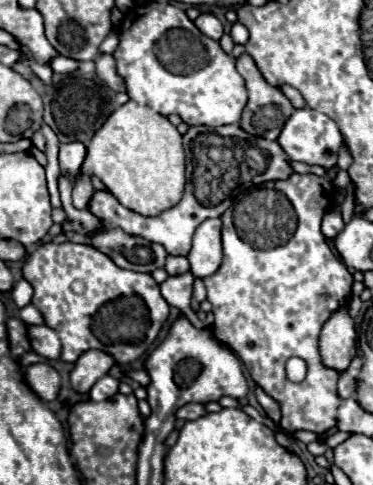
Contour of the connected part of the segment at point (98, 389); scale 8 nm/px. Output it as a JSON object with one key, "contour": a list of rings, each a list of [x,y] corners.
{"contour":[[[105,375],[105,377],[101,377],[101,379],[91,387],[89,399],[91,399],[91,401],[105,401],[105,399],[109,399],[109,397],[113,397],[113,395],[117,393],[117,387],[119,387],[119,381],[113,379],[113,377],[109,377],[109,375]]]}

